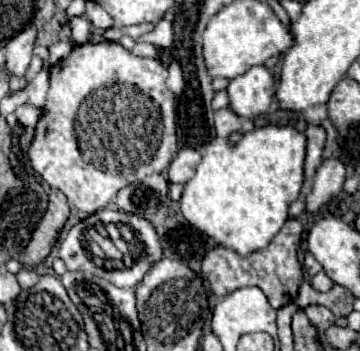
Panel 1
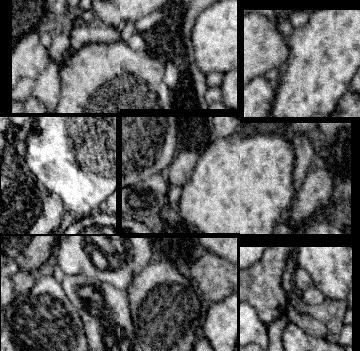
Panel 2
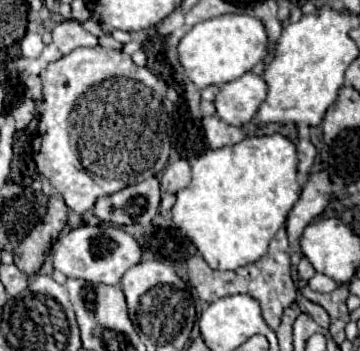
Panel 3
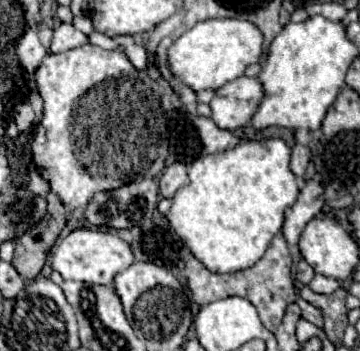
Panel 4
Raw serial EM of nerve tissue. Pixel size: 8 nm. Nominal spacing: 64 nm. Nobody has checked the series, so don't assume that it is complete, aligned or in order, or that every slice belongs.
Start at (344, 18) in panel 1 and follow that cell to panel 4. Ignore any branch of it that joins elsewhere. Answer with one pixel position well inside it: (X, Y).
(307, 62)

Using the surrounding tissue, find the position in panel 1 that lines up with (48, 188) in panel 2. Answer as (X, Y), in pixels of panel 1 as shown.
(52, 189)

